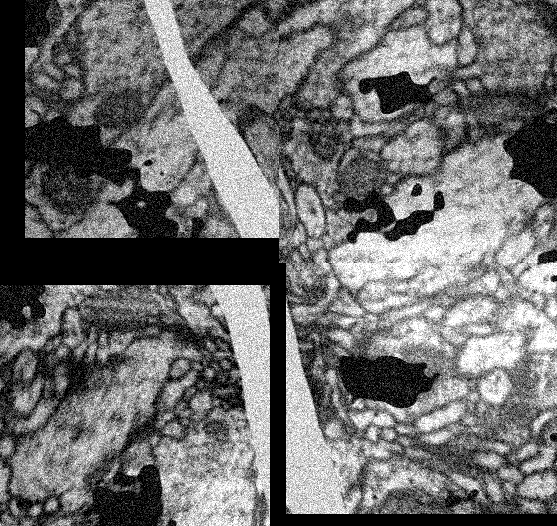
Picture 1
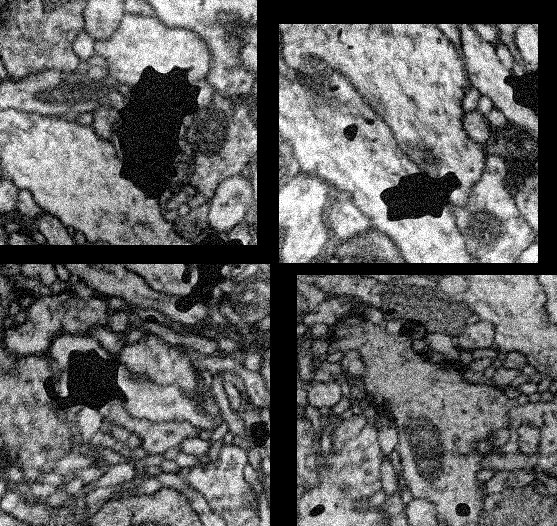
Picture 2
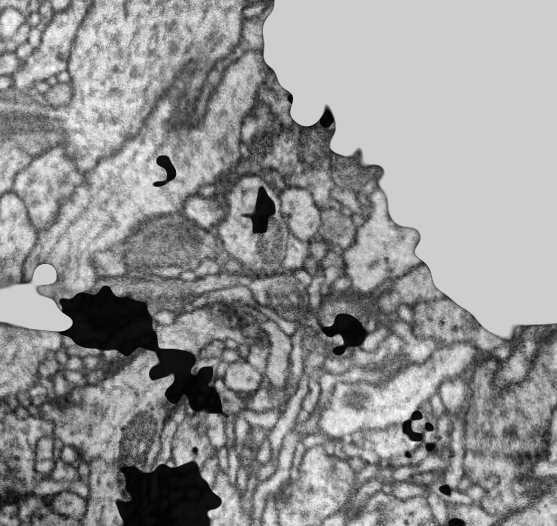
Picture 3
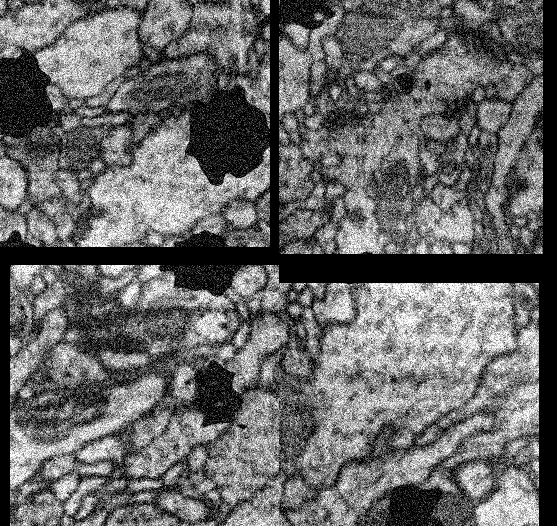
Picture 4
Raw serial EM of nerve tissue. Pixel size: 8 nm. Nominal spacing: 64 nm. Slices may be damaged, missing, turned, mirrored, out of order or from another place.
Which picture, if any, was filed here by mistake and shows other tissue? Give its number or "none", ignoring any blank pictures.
none

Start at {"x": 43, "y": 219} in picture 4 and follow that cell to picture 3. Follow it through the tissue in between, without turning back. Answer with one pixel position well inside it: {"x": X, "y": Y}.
{"x": 317, "y": 250}

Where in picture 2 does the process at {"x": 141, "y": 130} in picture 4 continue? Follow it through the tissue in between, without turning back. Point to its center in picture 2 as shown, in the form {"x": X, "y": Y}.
{"x": 102, "y": 118}

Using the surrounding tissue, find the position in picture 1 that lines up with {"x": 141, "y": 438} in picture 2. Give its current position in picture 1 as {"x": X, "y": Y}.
{"x": 424, "y": 418}

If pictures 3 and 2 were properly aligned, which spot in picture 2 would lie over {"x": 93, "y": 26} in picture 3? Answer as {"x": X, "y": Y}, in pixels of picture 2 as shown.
{"x": 441, "y": 41}

